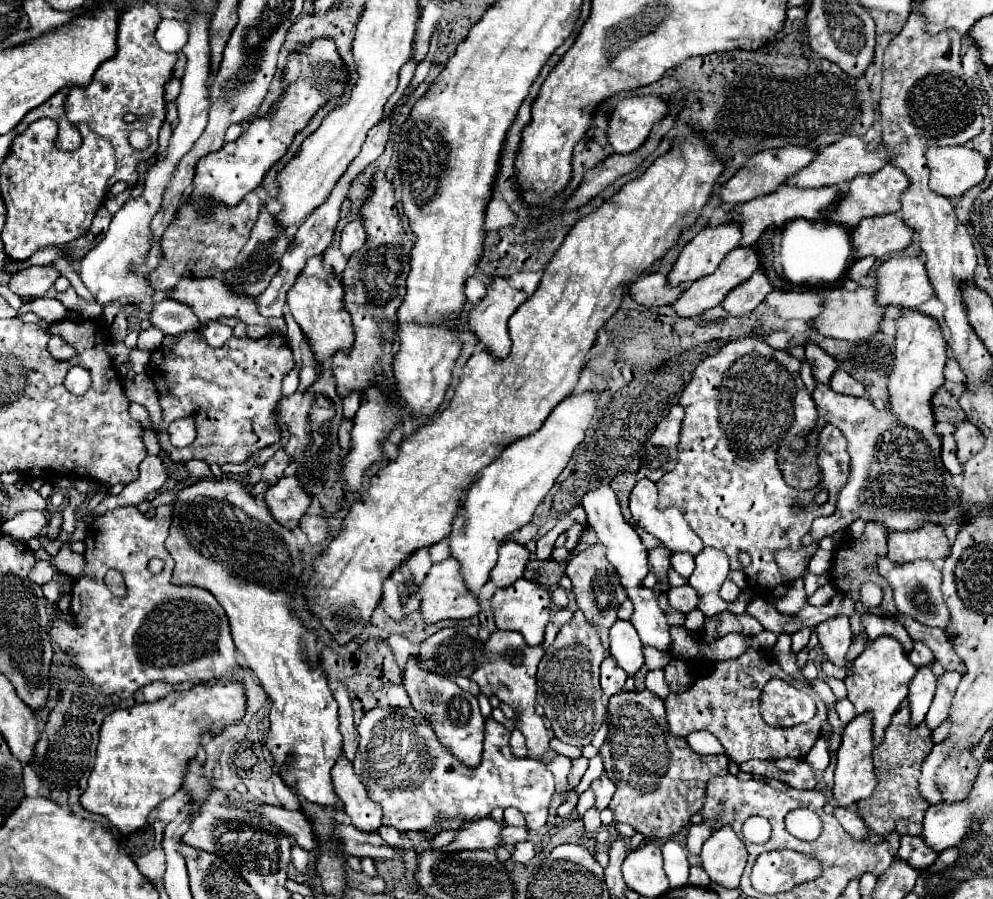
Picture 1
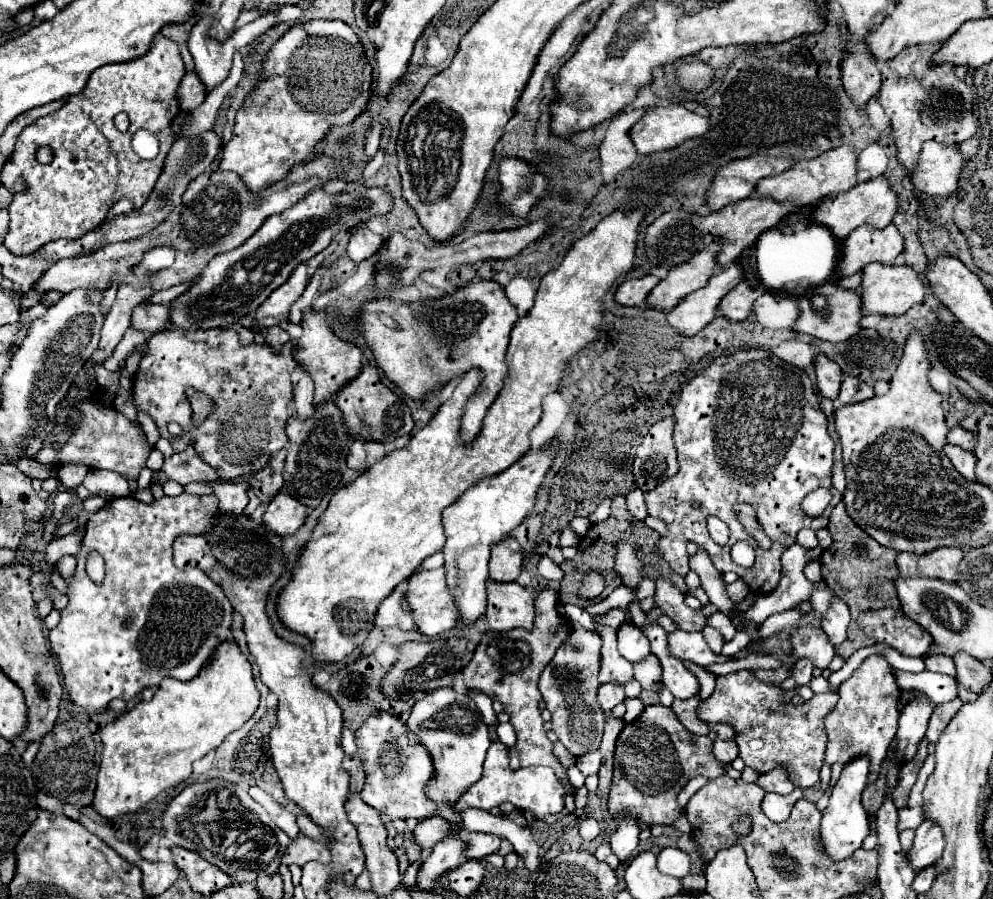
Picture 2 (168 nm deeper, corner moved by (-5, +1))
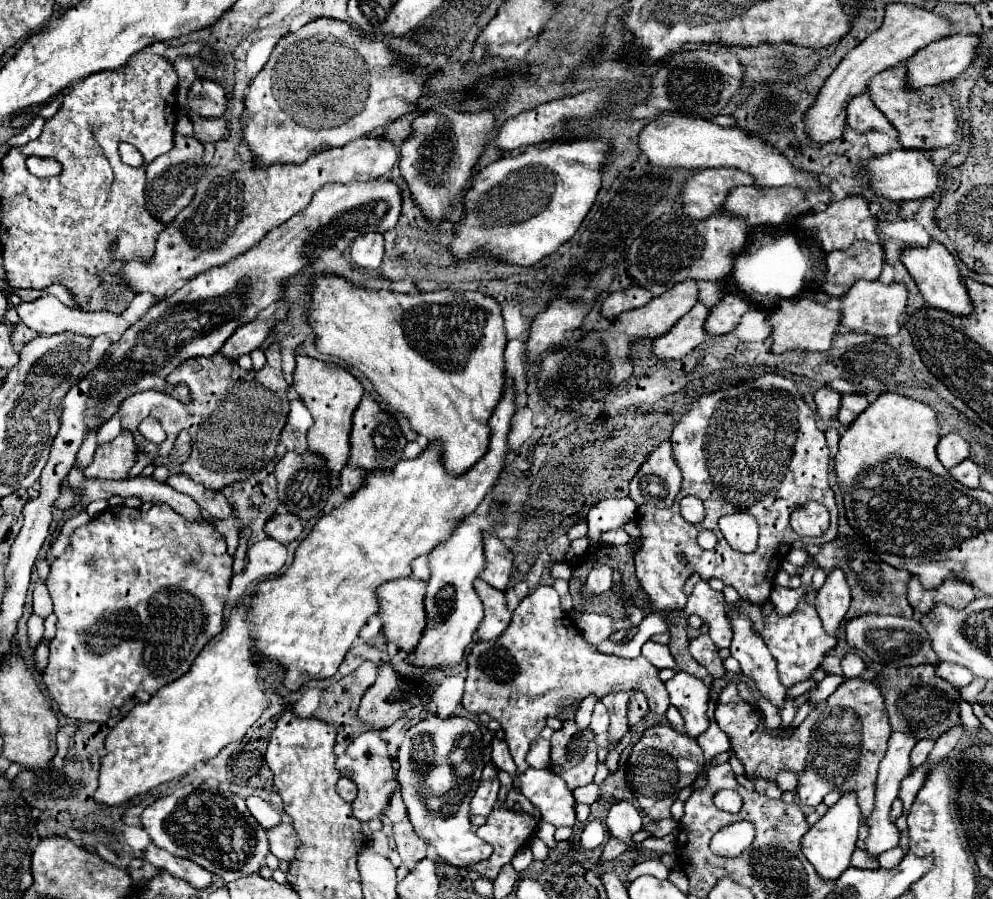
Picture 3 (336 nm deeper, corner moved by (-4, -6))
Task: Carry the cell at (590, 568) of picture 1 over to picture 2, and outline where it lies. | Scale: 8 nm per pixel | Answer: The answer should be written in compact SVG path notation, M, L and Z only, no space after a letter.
M601 616L593 618L595 624L595 632L601 636L603 640L603 648L601 648L601 672L599 672L599 682L607 684L627 684L633 678L633 666L623 660L623 656L617 652L617 630L611 626L605 626L601 620Z

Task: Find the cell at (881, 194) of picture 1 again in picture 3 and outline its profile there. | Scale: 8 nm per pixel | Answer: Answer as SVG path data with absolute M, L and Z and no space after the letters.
M846 197L844 201L838 201L838 203L832 203L826 211L822 213L808 213L808 215L802 215L794 221L794 225L798 229L804 229L804 231L810 231L812 235L816 235L814 239L820 243L820 247L830 253L830 251L844 251L848 249L852 243L856 241L868 241L868 243L878 243L880 237L878 237L878 231L876 231L876 225L878 225L878 219L870 213L868 209L868 203L866 199L862 197Z

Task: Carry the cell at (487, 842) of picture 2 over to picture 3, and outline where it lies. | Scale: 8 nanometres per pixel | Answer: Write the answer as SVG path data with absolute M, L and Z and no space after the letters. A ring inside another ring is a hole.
M430 715L408 729L406 739L398 749L398 781L402 785L410 823L422 841L430 843L444 861L456 867L468 867L492 855L492 847L482 841L470 825L470 799L478 789L480 773L484 769L482 751L482 731L474 721L464 717L440 719L438 715ZM428 797L438 799L438 811L426 807L424 801Z

